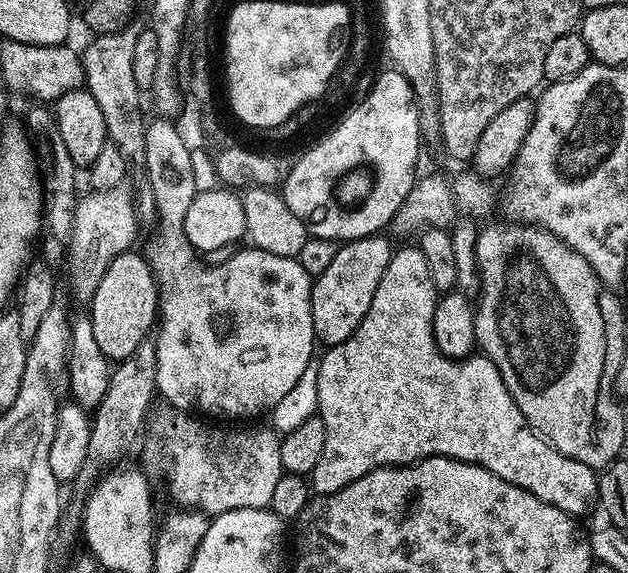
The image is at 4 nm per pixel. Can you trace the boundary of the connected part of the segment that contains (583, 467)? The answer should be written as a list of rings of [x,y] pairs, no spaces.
[[[414,244],[404,247],[403,250],[395,249],[388,260],[388,268],[384,268],[384,276],[380,276],[380,285],[376,288],[376,296],[372,296],[372,305],[368,307],[364,320],[360,320],[356,332],[352,332],[352,336],[348,336],[348,340],[329,347],[325,351],[326,355],[323,356],[322,362],[317,363],[318,409],[316,414],[317,417],[324,420],[326,435],[324,436],[324,452],[320,452],[320,460],[308,476],[313,493],[315,495],[331,494],[352,484],[352,480],[360,480],[360,476],[378,470],[381,466],[405,466],[412,462],[421,462],[424,458],[455,458],[461,462],[471,462],[477,466],[488,468],[488,472],[500,476],[500,480],[508,480],[508,484],[516,484],[516,488],[524,488],[528,492],[532,492],[532,496],[544,500],[544,504],[552,504],[566,514],[581,516],[581,514],[588,513],[590,509],[595,509],[598,501],[598,474],[596,471],[588,468],[588,464],[580,464],[580,460],[572,460],[568,456],[564,456],[526,423],[520,408],[516,408],[516,400],[512,400],[496,364],[492,364],[492,360],[485,356],[445,358],[440,352],[440,348],[436,348],[436,340],[432,336],[432,312],[439,297],[439,291],[435,290],[432,284],[432,275],[428,272],[428,260],[424,260],[424,252],[420,252],[417,245]]]

